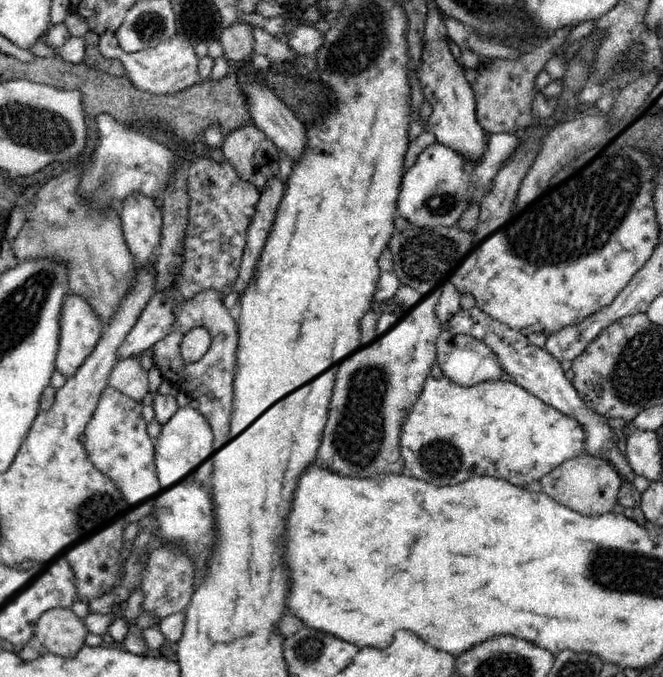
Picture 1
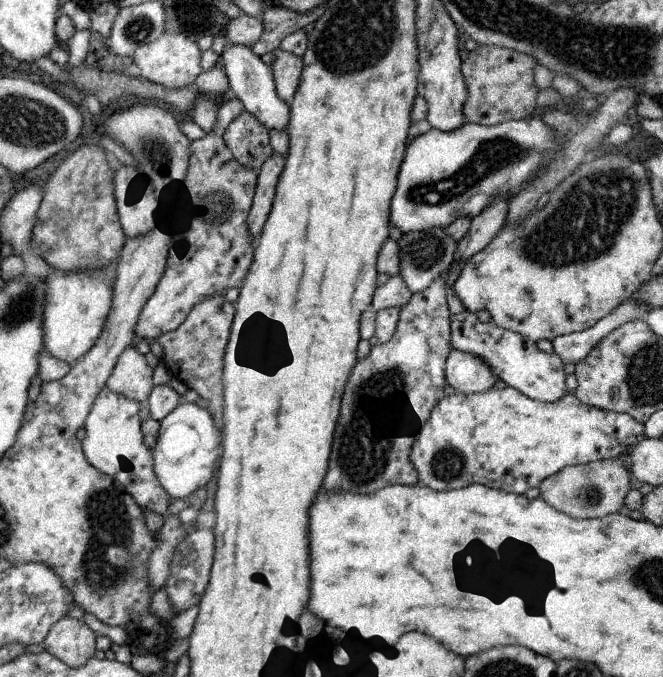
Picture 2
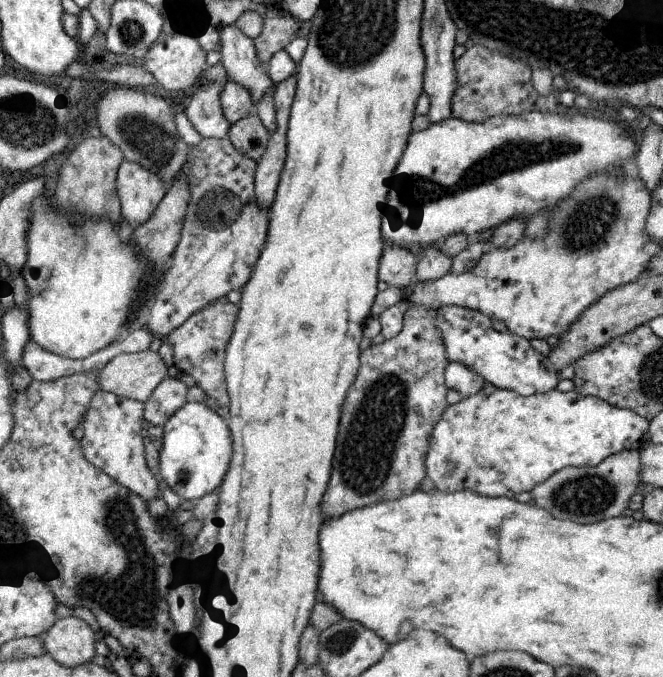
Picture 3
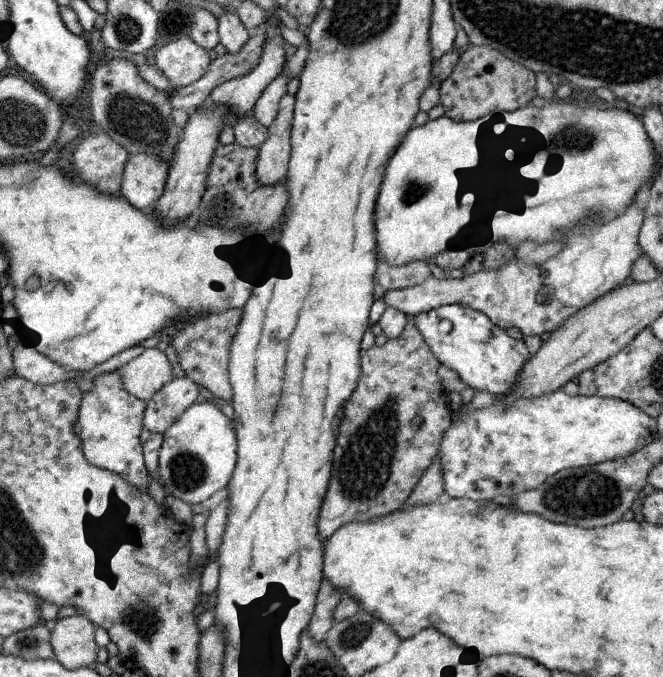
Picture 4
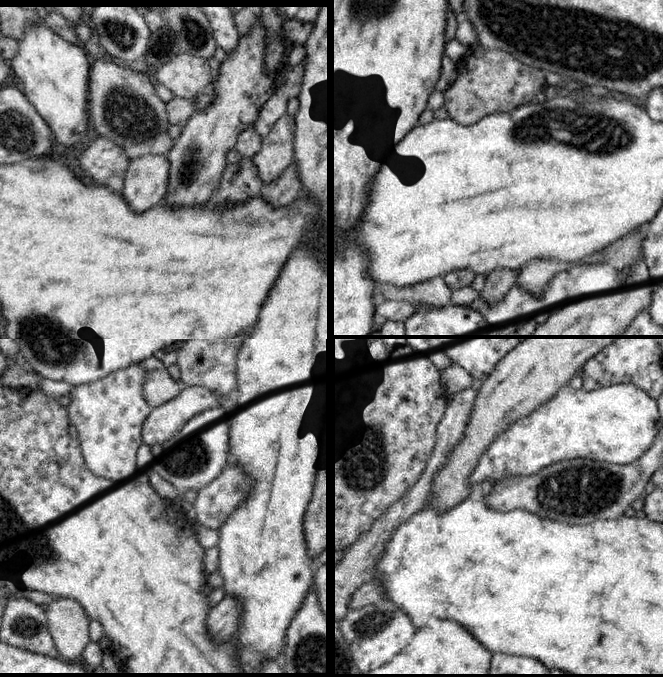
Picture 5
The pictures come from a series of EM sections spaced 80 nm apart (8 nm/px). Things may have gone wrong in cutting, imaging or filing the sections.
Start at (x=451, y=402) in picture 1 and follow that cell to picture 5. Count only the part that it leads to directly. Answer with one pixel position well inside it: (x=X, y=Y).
(x=616, y=425)

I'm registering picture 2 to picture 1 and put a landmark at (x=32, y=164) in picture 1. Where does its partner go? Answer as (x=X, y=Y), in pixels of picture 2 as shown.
(x=30, y=161)

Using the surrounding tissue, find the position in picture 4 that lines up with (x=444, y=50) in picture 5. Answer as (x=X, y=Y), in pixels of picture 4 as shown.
(x=440, y=51)

